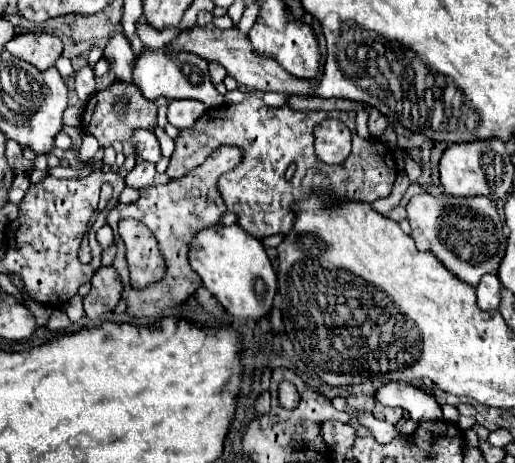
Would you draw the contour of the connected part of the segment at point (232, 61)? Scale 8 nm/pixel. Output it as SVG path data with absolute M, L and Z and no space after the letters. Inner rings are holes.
M208 25L206 29L194 27L194 29L182 33L182 37L178 37L178 41L174 41L174 45L170 45L166 49L186 49L190 53L204 57L206 61L216 61L226 67L228 75L232 75L234 79L238 79L240 85L246 85L252 91L260 91L260 93L276 91L276 93L284 93L284 95L314 97L314 91L318 87L316 79L298 79L298 77L286 73L286 69L282 69L274 57L258 55L254 51L248 35L242 35L236 27L234 29L218 29L214 25Z

